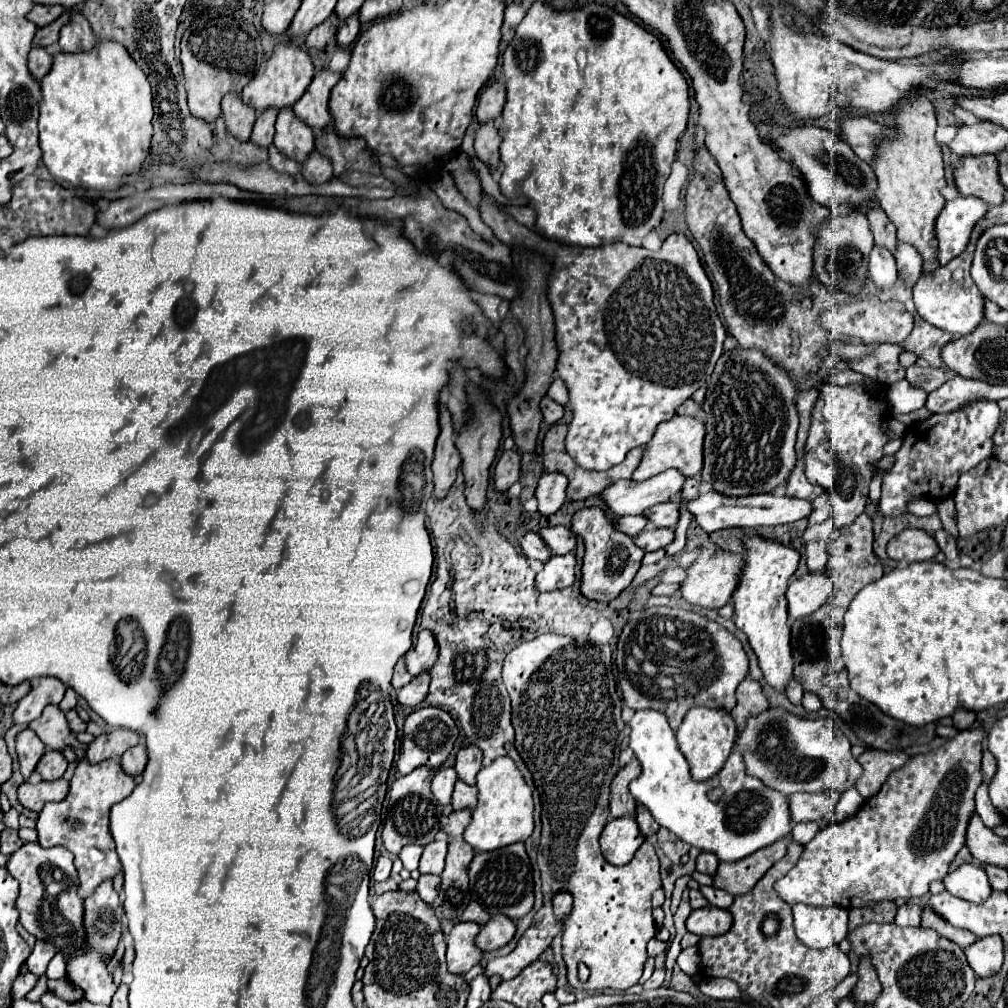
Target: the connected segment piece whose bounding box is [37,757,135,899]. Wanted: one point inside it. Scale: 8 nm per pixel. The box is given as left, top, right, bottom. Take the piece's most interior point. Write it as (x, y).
(80, 822)

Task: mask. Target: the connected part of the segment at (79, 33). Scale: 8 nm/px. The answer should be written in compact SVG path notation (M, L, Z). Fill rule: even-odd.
M77 11L71 13L69 23L63 25L61 37L59 37L59 47L65 53L75 53L75 51L87 51L95 45L95 35L91 31L89 21Z

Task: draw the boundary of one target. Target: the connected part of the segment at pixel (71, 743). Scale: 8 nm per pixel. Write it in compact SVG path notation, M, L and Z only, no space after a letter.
M57 705L45 707L43 715L29 723L29 729L33 729L49 749L87 749L87 745L79 743L69 731L65 713Z

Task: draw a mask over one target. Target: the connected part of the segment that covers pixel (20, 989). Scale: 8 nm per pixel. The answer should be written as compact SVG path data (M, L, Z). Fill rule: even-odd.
M31 973L19 975L13 983L13 999L23 999L35 987L35 983L37 983L37 975Z

